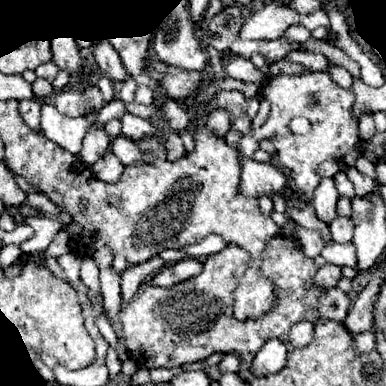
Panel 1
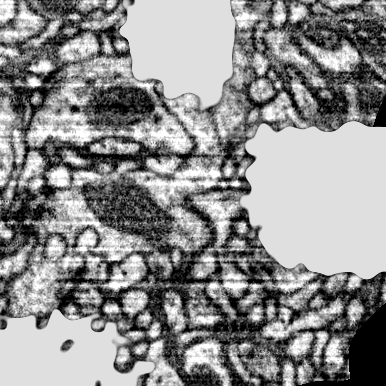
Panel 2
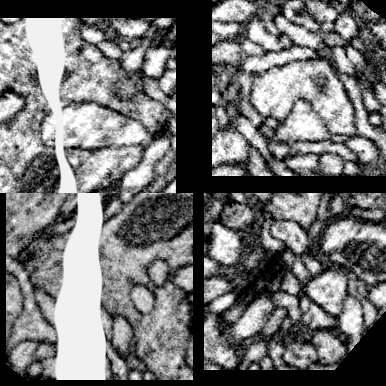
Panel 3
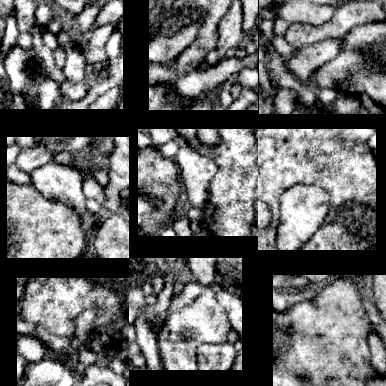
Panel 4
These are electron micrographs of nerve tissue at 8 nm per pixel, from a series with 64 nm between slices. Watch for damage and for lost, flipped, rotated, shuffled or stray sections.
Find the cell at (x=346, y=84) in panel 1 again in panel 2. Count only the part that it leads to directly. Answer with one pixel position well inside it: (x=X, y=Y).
(x=333, y=284)

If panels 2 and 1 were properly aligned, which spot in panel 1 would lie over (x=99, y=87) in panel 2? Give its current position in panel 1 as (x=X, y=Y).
(x=184, y=339)

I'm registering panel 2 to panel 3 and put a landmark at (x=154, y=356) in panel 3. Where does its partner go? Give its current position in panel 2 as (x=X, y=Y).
(x=16, y=290)

